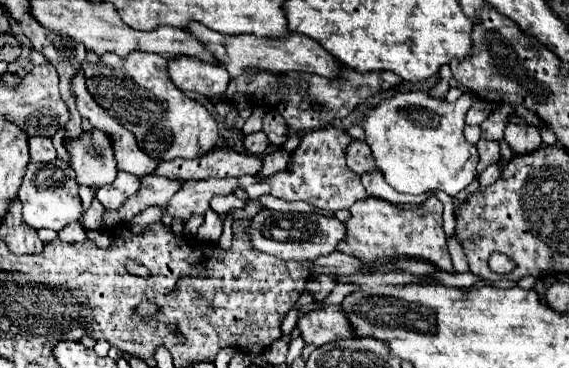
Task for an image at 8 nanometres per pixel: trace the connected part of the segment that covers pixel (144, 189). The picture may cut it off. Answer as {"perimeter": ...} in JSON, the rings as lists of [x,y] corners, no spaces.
{"perimeter":[[[143,177],[141,179],[141,187],[139,191],[129,197],[119,209],[119,217],[123,223],[127,223],[131,217],[135,217],[137,213],[141,213],[145,207],[149,205],[167,205],[167,201],[171,199],[171,195],[183,185],[183,181],[171,181],[165,177]]]}

